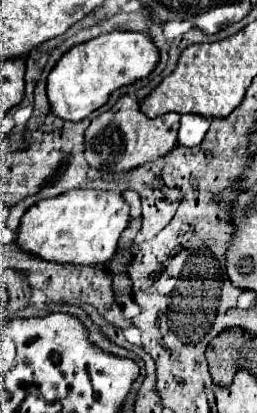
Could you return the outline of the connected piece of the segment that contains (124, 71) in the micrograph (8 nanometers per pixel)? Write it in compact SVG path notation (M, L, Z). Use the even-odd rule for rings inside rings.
M113 31L69 49L47 77L47 99L51 111L65 121L81 121L107 103L107 97L137 79L147 77L159 59L153 41L143 33Z

